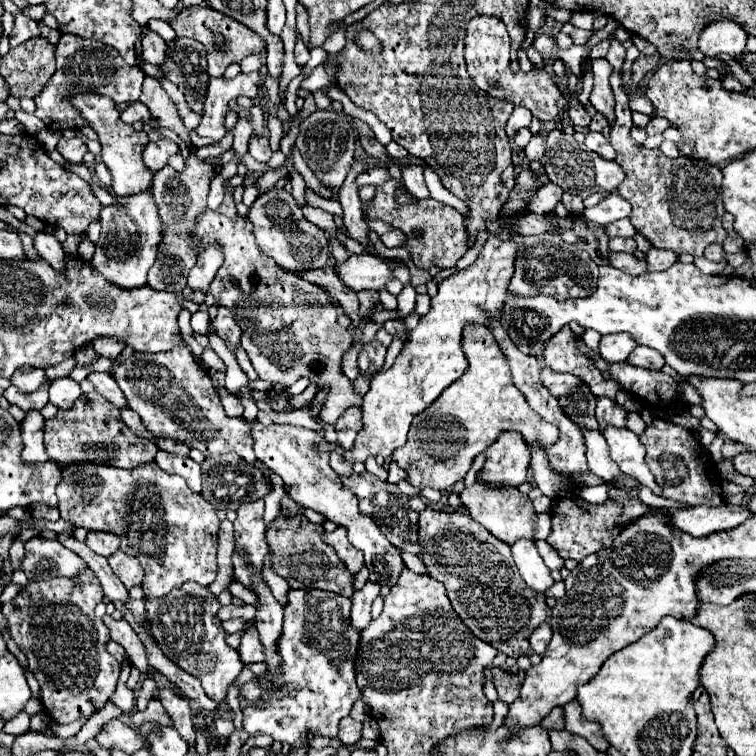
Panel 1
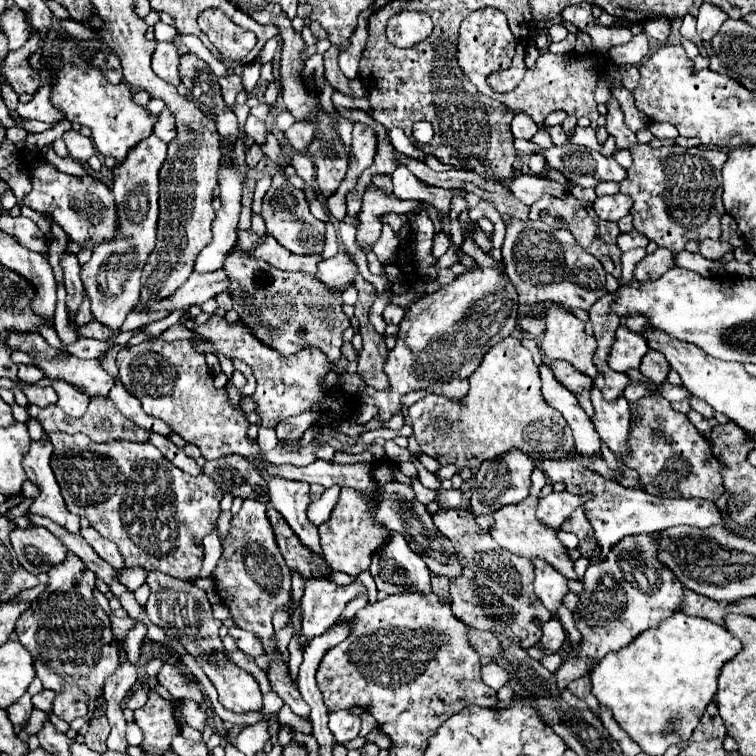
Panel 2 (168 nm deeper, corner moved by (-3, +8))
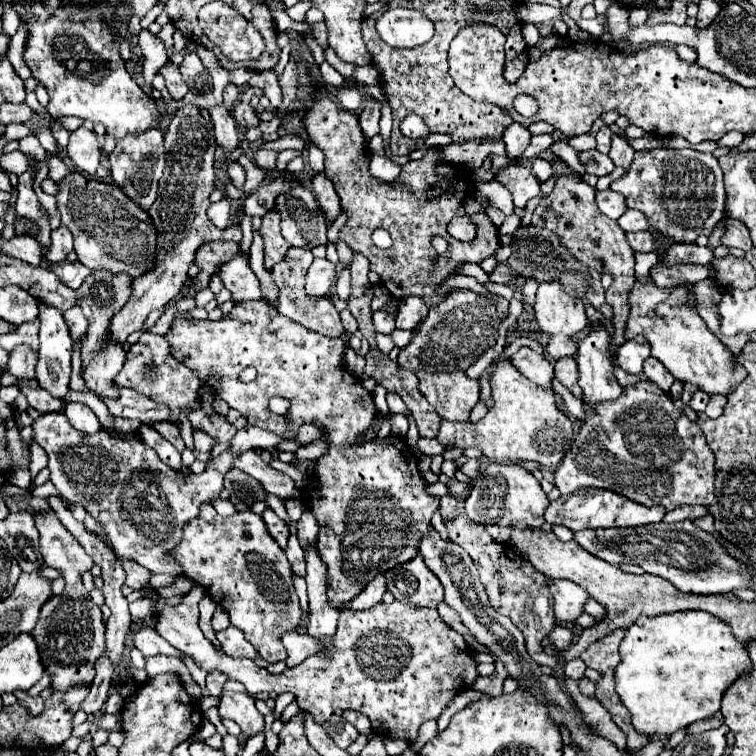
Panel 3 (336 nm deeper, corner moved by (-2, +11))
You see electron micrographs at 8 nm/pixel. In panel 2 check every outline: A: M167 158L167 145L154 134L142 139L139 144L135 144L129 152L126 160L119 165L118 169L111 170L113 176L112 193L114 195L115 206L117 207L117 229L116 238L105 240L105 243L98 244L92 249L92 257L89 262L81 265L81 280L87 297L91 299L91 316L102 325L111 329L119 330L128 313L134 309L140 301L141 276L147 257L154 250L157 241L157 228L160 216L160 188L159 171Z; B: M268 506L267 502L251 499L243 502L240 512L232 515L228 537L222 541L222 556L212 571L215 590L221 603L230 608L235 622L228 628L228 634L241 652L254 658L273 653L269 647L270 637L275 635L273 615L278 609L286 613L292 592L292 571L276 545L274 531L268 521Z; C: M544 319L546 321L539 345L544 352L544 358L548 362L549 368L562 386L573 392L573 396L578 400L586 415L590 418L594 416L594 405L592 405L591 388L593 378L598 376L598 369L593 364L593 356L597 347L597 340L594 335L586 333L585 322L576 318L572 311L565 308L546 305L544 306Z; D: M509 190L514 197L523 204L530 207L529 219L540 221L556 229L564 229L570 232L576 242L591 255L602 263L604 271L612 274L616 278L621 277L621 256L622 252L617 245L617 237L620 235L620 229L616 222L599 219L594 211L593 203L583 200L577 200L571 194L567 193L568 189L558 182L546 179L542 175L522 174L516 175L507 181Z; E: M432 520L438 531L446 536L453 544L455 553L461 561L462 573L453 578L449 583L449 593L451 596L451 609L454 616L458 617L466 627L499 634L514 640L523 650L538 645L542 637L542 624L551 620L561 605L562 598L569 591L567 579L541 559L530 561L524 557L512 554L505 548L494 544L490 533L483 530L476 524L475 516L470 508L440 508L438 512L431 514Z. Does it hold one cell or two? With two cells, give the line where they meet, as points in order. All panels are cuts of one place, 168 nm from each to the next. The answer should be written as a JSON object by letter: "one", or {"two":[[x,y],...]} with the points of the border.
{"A":"one","B":{"two":[[235,625],[251,631],[261,642],[265,652]]},"C":{"two":[[548,362],[552,359],[565,359],[592,378]]},"D":{"two":[[566,193],[564,192],[558,196],[545,193],[531,207]]},"E":{"two":[[531,561],[530,563],[533,566],[533,592],[553,614]]}}

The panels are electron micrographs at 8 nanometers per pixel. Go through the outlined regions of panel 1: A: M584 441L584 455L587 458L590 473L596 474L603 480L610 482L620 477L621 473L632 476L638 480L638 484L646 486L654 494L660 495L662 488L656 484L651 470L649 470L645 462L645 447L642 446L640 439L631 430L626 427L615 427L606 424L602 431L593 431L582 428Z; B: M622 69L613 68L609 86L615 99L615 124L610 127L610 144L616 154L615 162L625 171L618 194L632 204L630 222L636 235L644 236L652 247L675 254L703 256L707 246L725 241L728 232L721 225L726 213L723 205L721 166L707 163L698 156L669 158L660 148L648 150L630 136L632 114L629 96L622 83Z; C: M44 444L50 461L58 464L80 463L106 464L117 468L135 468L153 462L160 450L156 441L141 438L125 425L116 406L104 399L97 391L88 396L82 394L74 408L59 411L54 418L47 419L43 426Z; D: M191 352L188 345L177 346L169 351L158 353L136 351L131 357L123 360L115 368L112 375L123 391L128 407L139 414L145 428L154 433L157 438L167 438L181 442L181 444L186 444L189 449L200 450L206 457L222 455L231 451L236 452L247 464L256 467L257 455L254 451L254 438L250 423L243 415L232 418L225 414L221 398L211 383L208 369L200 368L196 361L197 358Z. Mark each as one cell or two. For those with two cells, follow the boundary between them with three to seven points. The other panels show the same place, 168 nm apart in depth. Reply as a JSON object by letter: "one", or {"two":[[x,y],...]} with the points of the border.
{"A":{"two":[[602,431],[601,435],[606,442],[609,456],[621,472]]},"B":"one","C":"one","D":"one"}

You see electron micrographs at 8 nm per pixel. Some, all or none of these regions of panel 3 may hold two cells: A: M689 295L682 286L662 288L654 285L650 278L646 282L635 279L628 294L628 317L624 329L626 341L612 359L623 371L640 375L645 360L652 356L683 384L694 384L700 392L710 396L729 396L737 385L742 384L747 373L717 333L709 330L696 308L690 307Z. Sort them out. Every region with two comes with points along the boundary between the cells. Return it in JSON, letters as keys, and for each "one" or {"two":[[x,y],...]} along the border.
{"A":{"two":[[626,340],[638,335],[643,336],[650,345],[651,355]]}}

